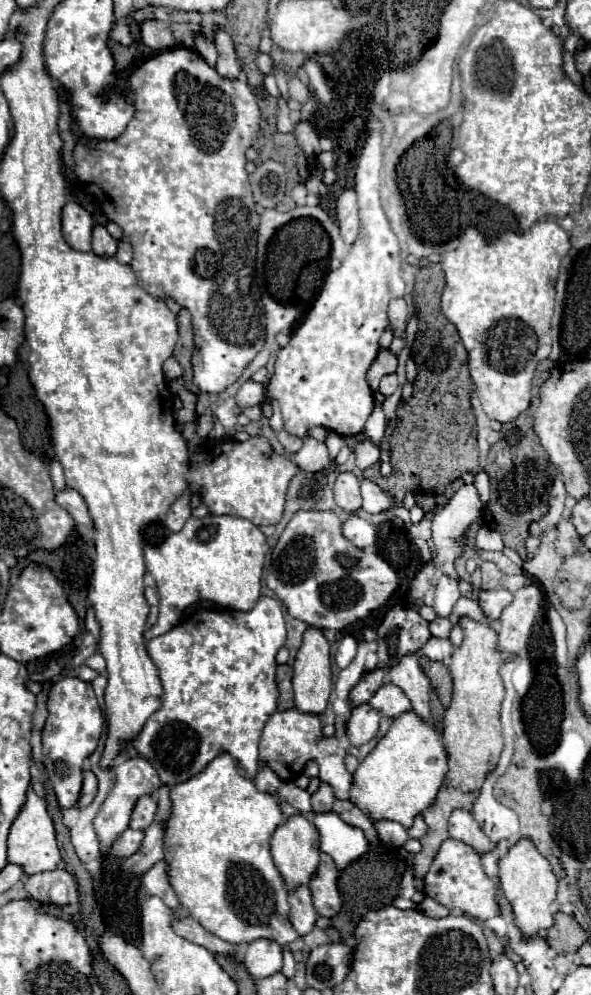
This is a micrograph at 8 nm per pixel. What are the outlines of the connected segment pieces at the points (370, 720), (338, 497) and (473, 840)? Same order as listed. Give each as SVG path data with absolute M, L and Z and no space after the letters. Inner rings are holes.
M362 704L352 710L348 724L346 724L346 736L352 746L362 746L368 740L372 740L378 734L380 728L380 712L372 708L370 704Z
M352 472L338 474L334 482L334 500L346 512L356 512L362 506L360 480Z
M456 810L450 816L450 838L460 840L476 850L476 854L486 854L496 848L488 836L484 836L480 824L476 824L476 818L468 810Z

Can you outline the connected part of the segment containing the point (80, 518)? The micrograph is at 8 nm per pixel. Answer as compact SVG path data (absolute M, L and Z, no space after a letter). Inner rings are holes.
M72 488L60 490L56 494L56 502L72 514L72 518L74 518L74 522L78 526L92 526L92 518L88 514L86 502L84 502L84 498L76 490L72 490Z

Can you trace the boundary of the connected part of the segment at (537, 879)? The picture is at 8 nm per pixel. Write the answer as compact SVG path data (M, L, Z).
M528 838L518 840L514 846L508 848L508 852L498 860L500 868L500 888L504 890L504 896L514 908L514 922L522 930L522 934L534 936L542 934L546 928L552 926L552 910L550 904L556 900L556 888L558 878L550 866L550 862L536 850L534 842Z

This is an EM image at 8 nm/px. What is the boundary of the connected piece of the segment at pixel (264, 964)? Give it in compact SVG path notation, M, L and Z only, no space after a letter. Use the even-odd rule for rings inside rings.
M254 940L244 954L244 966L254 978L266 978L282 968L282 946L274 940Z

